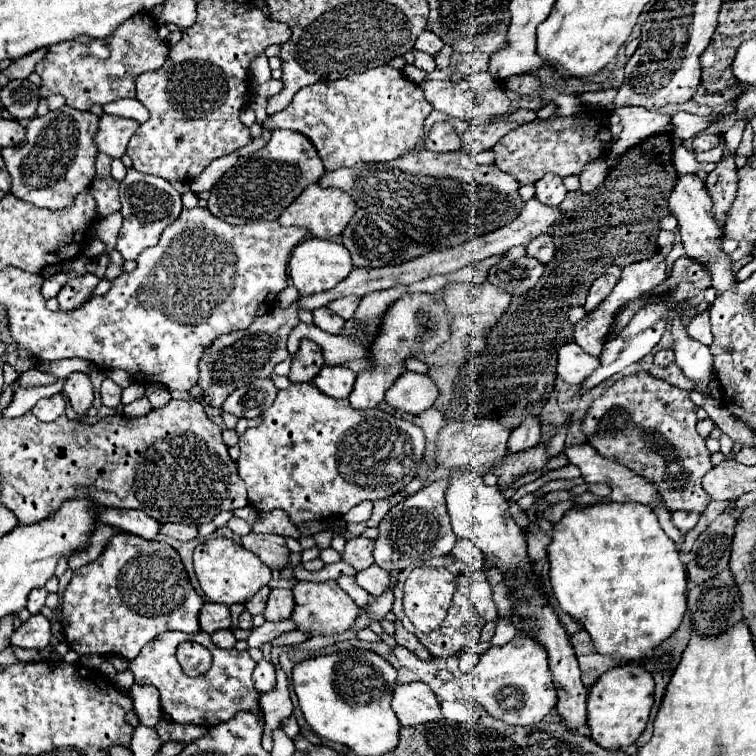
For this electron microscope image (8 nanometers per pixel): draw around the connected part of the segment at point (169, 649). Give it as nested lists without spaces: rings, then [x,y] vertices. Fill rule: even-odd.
[[[165,632],[163,636],[157,636],[149,644],[145,644],[135,660],[131,660],[131,672],[135,676],[137,684],[151,684],[161,692],[161,710],[175,722],[191,722],[205,728],[217,726],[225,720],[229,720],[235,712],[247,710],[247,712],[261,712],[259,708],[259,692],[253,686],[251,674],[255,668],[255,660],[249,656],[247,650],[221,650],[211,642],[211,636],[207,632],[197,634],[185,634],[185,632]],[[183,640],[199,642],[213,654],[211,668],[197,678],[189,678],[183,674],[175,650],[177,644]]]

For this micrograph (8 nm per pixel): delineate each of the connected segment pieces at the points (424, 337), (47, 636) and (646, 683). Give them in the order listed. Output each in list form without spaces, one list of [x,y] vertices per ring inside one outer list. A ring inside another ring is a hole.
[[[405,294],[399,298],[383,316],[381,332],[375,338],[371,346],[371,360],[373,360],[373,370],[365,370],[357,374],[353,392],[349,396],[349,402],[355,410],[369,410],[375,408],[387,388],[395,382],[395,378],[405,370],[403,360],[411,358],[417,352],[433,352],[437,346],[441,346],[449,338],[449,316],[445,312],[445,306],[441,302],[441,294]]]
[[[43,614],[31,616],[27,622],[23,622],[11,636],[13,646],[21,648],[47,648],[51,640],[51,622]]]
[[[623,664],[607,670],[591,688],[587,700],[587,726],[591,738],[605,750],[627,748],[643,734],[653,708],[653,676],[639,664]]]

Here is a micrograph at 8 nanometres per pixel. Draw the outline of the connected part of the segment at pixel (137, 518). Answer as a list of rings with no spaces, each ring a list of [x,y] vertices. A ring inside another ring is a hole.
[[[101,508],[97,520],[113,528],[121,528],[129,534],[155,540],[159,534],[159,522],[145,514],[143,510],[121,510],[121,508]]]

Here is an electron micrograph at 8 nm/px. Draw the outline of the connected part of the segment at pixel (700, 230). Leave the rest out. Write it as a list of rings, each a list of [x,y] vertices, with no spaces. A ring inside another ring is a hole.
[[[681,174],[675,182],[675,188],[669,196],[669,210],[671,214],[677,218],[679,222],[679,232],[681,232],[681,242],[683,248],[687,252],[687,256],[699,260],[701,264],[705,264],[707,268],[711,268],[711,278],[713,278],[713,288],[715,290],[727,290],[731,288],[737,280],[735,274],[731,272],[731,262],[727,258],[727,254],[723,252],[723,242],[719,242],[723,238],[723,230],[719,230],[721,226],[711,218],[711,196],[705,190],[705,184],[695,176],[695,174]]]

